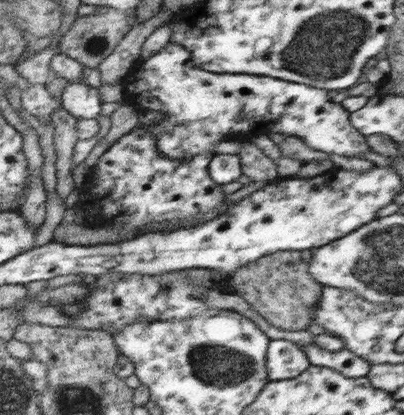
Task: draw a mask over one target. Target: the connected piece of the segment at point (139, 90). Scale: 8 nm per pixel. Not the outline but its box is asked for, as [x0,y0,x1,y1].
[124,43,369,160]

